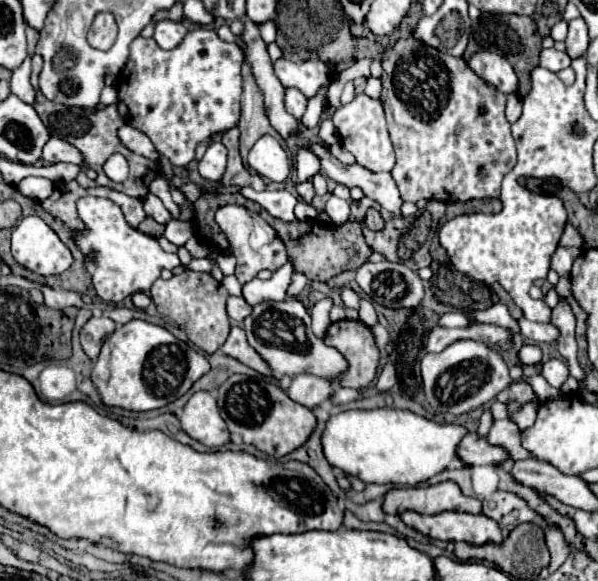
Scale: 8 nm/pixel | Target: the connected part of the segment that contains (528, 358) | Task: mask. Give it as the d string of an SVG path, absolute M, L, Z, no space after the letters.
M524 346L518 356L522 364L538 364L542 360L542 350L538 346Z

